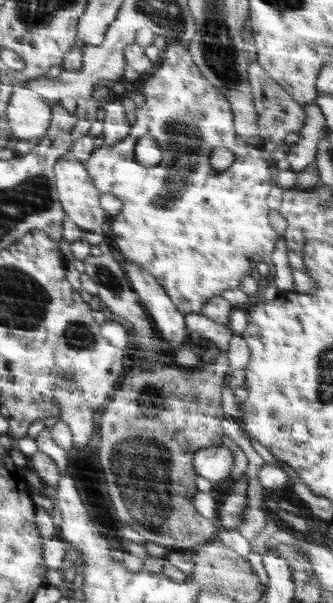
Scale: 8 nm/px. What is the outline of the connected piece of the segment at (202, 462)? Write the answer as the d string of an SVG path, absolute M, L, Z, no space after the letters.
M221 445L197 451L193 459L194 470L199 477L205 477L212 483L226 479L233 469L233 455L231 451Z

